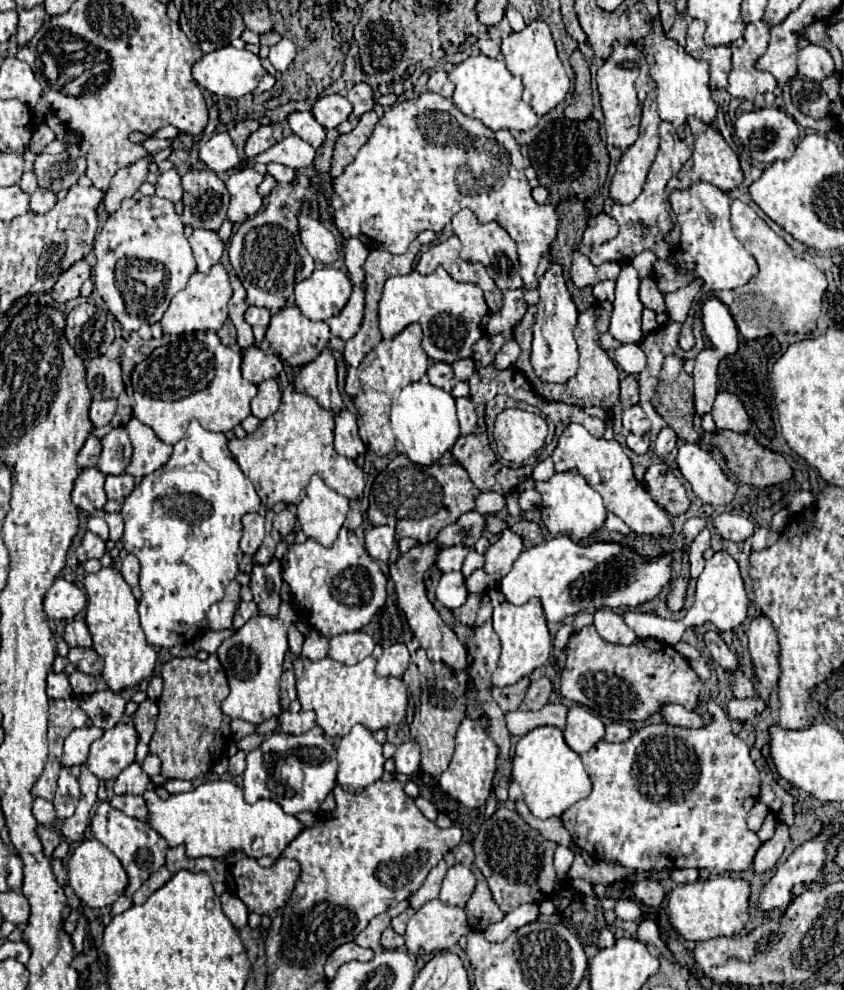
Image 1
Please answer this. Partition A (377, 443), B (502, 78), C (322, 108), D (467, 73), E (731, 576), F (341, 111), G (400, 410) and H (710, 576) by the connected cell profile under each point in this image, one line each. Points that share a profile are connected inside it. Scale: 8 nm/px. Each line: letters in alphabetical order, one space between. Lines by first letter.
A
B D
C F
E H
G

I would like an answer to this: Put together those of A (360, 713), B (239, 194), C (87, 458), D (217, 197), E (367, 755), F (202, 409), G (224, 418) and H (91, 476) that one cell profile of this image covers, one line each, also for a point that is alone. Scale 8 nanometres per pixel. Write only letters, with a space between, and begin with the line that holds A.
A
B
C
D
E
F G
H

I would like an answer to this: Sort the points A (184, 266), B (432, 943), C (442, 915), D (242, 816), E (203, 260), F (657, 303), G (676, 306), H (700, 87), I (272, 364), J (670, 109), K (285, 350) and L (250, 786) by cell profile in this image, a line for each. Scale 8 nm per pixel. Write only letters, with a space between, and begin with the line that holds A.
A
B C
D
E
F
G
H J
I
K
L

